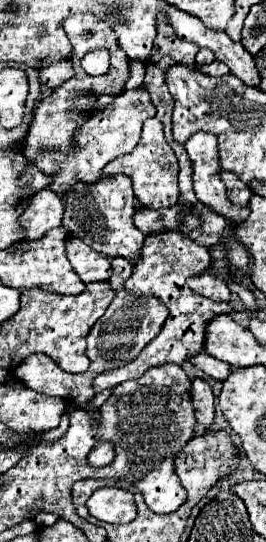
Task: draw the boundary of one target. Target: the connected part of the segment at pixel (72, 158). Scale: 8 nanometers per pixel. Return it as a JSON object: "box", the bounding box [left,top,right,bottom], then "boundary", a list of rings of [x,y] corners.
{"box":[35,87,155,195],"boundary":[[[137,87],[131,91],[123,91],[121,95],[117,95],[117,101],[113,101],[113,105],[107,105],[101,113],[93,115],[85,125],[81,125],[81,131],[77,131],[77,135],[75,135],[75,141],[79,145],[77,153],[61,155],[57,151],[45,151],[43,155],[39,155],[35,159],[35,163],[43,173],[55,175],[51,189],[57,195],[63,195],[65,191],[69,191],[71,185],[77,181],[95,183],[101,177],[101,169],[111,159],[129,153],[137,145],[139,135],[141,135],[141,127],[149,117],[155,117],[155,107],[149,99],[147,89]]]}

